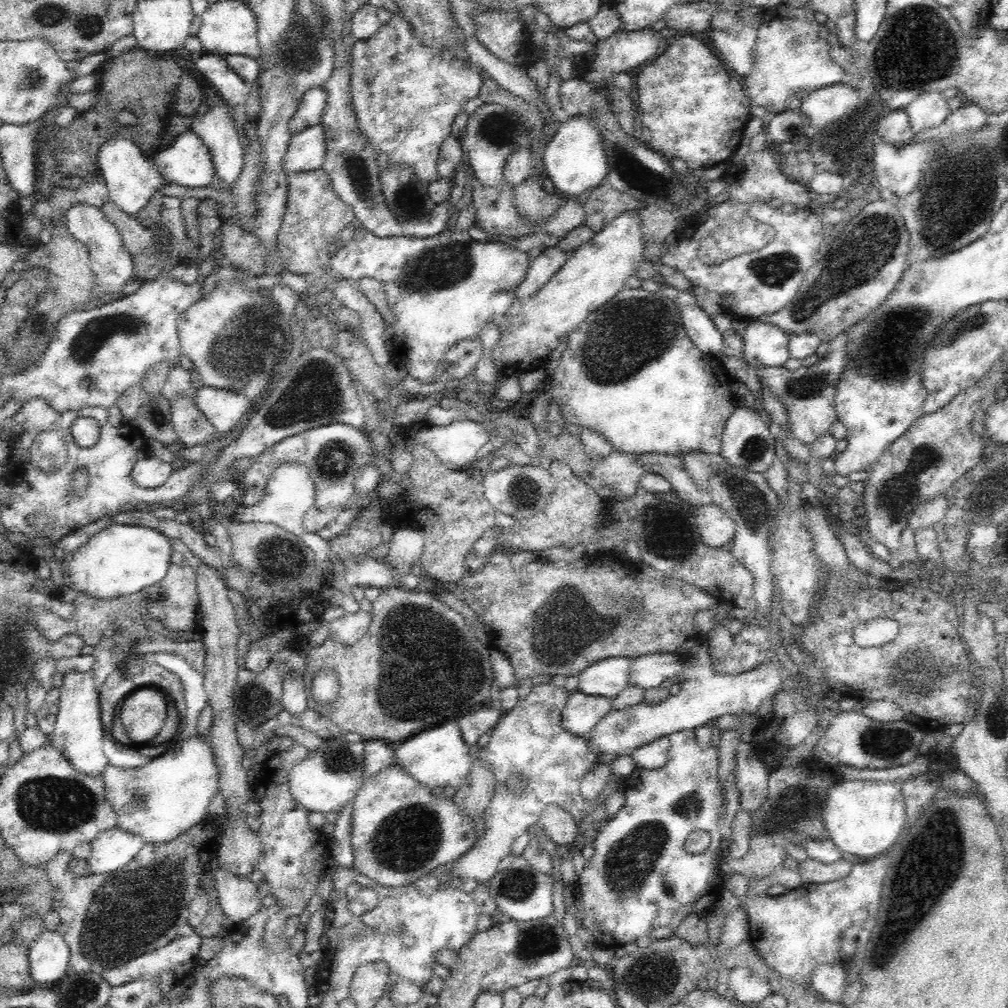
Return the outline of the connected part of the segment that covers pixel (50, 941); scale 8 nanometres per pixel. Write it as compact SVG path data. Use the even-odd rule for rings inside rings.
M58 931L41 932L29 945L29 969L37 982L56 982L68 973L70 949Z

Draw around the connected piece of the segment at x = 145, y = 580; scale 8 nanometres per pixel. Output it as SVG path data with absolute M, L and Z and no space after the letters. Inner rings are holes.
M112 524L66 556L62 563L63 578L67 588L92 597L128 596L160 582L166 576L173 551L170 543L171 539L152 528Z

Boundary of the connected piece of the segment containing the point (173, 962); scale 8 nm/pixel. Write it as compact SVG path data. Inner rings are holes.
M198 931L190 936L178 935L170 944L144 953L124 964L108 968L101 976L110 986L120 986L141 977L158 977L165 971L174 970L177 964L192 962L199 953L202 937Z

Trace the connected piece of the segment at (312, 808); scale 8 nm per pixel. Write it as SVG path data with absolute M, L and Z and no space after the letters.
M340 738L323 740L317 750L298 762L288 774L289 790L293 799L309 812L337 812L353 800L366 779L364 771L364 743L349 743Z

